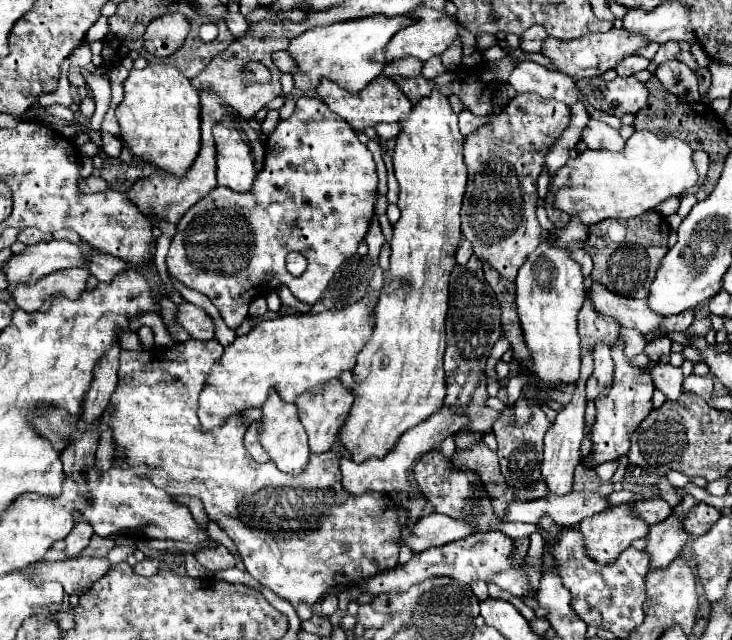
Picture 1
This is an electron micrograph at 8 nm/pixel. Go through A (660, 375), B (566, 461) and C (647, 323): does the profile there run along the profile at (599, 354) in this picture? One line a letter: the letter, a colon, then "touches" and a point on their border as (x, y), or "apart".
A: apart
B: touches (589, 376)
C: apart

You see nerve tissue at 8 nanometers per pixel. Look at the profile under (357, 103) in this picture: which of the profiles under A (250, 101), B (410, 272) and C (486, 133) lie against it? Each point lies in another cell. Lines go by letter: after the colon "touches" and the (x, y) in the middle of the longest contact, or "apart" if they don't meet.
A: apart
B: touches (407, 114)
C: apart

